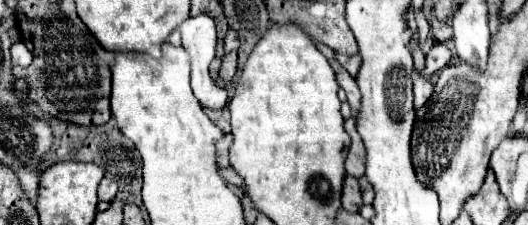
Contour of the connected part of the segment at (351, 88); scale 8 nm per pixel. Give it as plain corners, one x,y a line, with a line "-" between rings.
334,61
332,65
334,65
334,71
336,71
336,81
338,81
338,85
346,91
348,103
350,103
350,107
352,107
352,115
358,115
360,105
362,105
362,95
360,95
360,89
358,89
358,83
348,75
348,71
346,71
344,67
340,67
338,61

